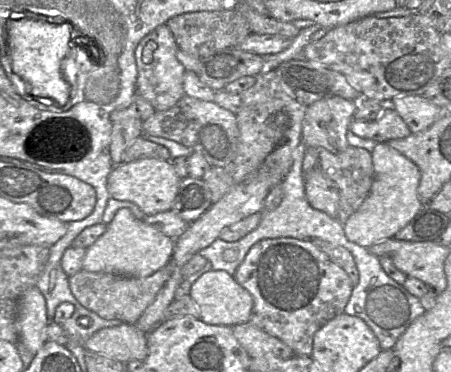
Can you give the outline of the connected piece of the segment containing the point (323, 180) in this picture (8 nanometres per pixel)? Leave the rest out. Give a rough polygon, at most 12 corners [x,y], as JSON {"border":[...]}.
{"border":[[320,167],[304,174],[309,204],[337,218],[339,189]]}

